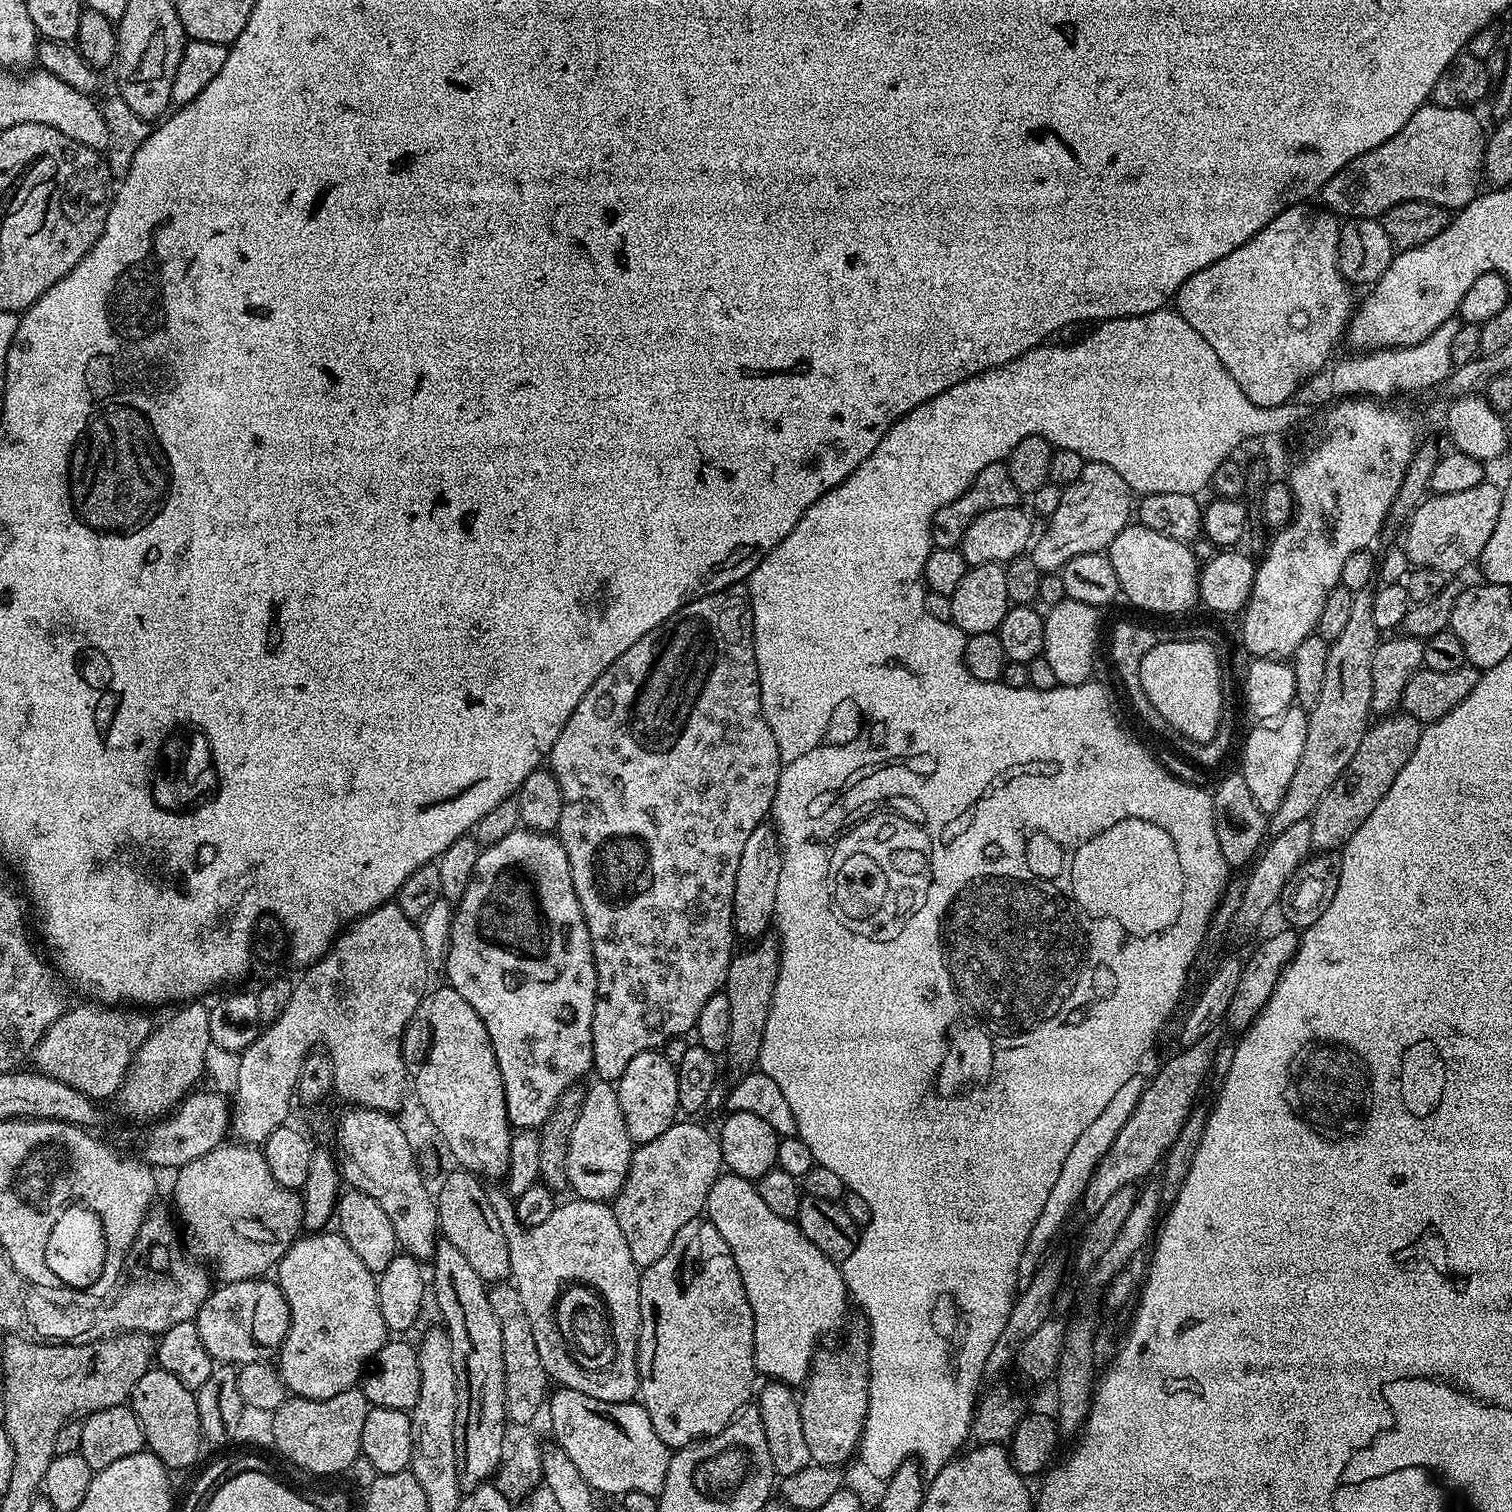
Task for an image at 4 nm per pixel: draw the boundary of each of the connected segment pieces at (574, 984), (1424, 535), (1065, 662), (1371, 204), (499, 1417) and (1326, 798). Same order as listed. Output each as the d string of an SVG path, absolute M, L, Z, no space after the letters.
M520 826L502 838L485 847L480 853L478 862L472 871L470 886L466 886L466 894L455 905L456 917L452 920L452 933L448 936L448 961L444 968L448 971L447 983L482 1018L486 1026L486 1034L490 1034L492 1049L498 1062L498 1070L502 1074L502 1086L506 1094L506 1114L508 1122L516 1130L538 1130L550 1118L556 1104L570 1088L577 1087L592 1067L592 1019L596 1005L596 967L590 946L590 930L586 926L586 918L582 914L582 906L578 902L578 894L574 894L574 882L570 878L570 862L566 858L566 850L562 846L559 835L547 832L533 832L530 828Z
M1485 482L1473 486L1470 490L1461 490L1459 494L1429 495L1411 513L1408 524L1408 544L1406 551L1409 561L1422 568L1436 568L1445 574L1456 572L1467 564L1475 565L1484 553L1486 542L1490 542L1490 534L1494 534L1494 526L1498 522L1498 510L1502 510L1504 488L1501 485Z
M1069 600L1051 605L1044 618L1044 650L1046 662L1054 670L1057 685L1087 684L1093 679L1092 667L1096 664L1096 643L1100 640L1100 615L1086 602Z
M1427 103L1419 108L1382 146L1362 154L1351 160L1334 178L1330 178L1320 189L1318 196L1325 209L1348 218L1380 218L1394 206L1407 200L1425 200L1449 210L1465 208L1476 195L1476 188L1482 184L1482 165L1484 162L1484 145L1486 143L1486 128L1480 125L1475 111L1466 108L1447 108L1434 103Z
M450 1272L450 1284L456 1298L456 1316L458 1320L451 1320L446 1325L446 1331L450 1338L454 1368L466 1370L466 1390L474 1392L474 1398L468 1398L468 1404L474 1406L474 1414L470 1418L470 1478L478 1478L478 1484L485 1483L497 1471L504 1459L504 1435L506 1433L506 1421L508 1420L508 1406L504 1402L504 1351L502 1350L502 1326L490 1306L488 1288L486 1282L478 1273Z
M1400 710L1395 714L1385 715L1375 724L1376 721L1367 729L1349 764L1322 795L1312 812L1310 821L1313 828L1313 849L1320 852L1343 849L1354 830L1358 830L1358 826L1362 826L1362 822L1370 818L1370 810L1374 810L1374 806L1382 802L1386 790L1390 790L1394 778L1398 778L1402 766L1410 762L1410 754L1414 754L1418 746L1422 724L1407 712Z

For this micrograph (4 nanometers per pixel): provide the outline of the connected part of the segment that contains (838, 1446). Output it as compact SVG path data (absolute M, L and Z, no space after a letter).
M867 1335L852 1336L845 1352L821 1351L813 1359L808 1379L802 1385L804 1393L798 1396L802 1434L813 1465L844 1466L857 1451L868 1413L869 1343Z

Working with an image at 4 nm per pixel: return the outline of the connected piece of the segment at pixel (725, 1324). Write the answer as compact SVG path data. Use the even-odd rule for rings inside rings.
M697 1218L686 1222L678 1234L674 1234L674 1242L670 1242L670 1250L658 1258L640 1274L640 1293L642 1294L642 1326L636 1351L636 1365L640 1379L639 1403L643 1404L646 1414L650 1414L650 1422L654 1425L654 1434L662 1438L669 1449L687 1448L688 1445L716 1436L730 1421L736 1419L738 1413L745 1407L748 1399L753 1399L757 1387L758 1373L756 1371L756 1355L754 1354L754 1314L750 1310L750 1302L746 1298L746 1290L742 1286L742 1278L738 1274L738 1266L734 1262L734 1254L730 1254L730 1246L726 1246L726 1238L718 1234L716 1227L707 1218Z

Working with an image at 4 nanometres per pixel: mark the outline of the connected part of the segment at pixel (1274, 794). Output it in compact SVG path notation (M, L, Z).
M1299 706L1288 707L1276 717L1253 723L1247 729L1245 753L1243 755L1243 775L1254 802L1266 813L1274 813L1282 805L1289 789L1290 778L1302 758L1302 748L1306 744L1306 732L1309 713Z

